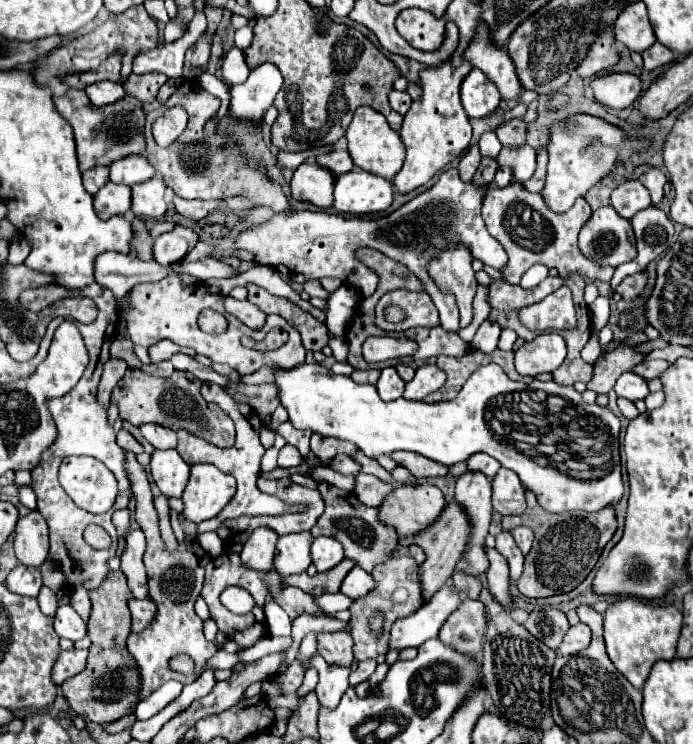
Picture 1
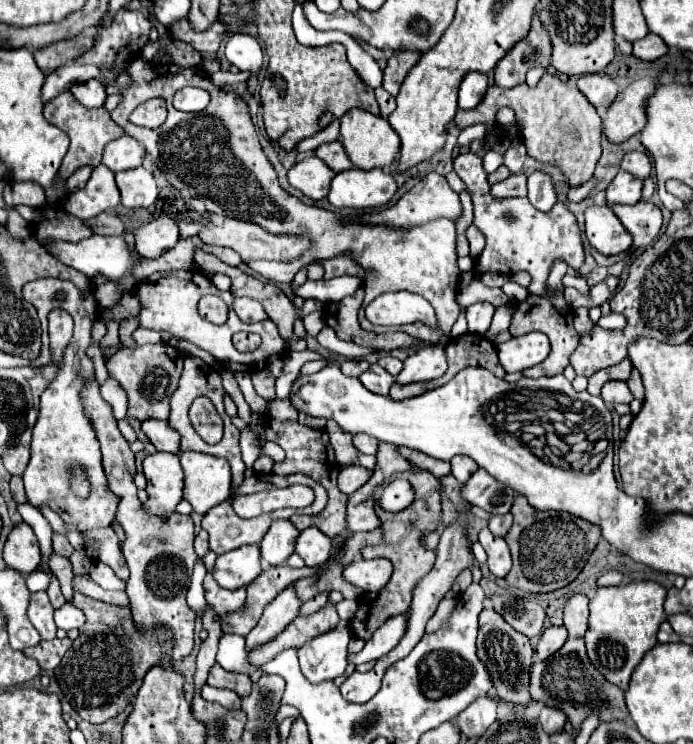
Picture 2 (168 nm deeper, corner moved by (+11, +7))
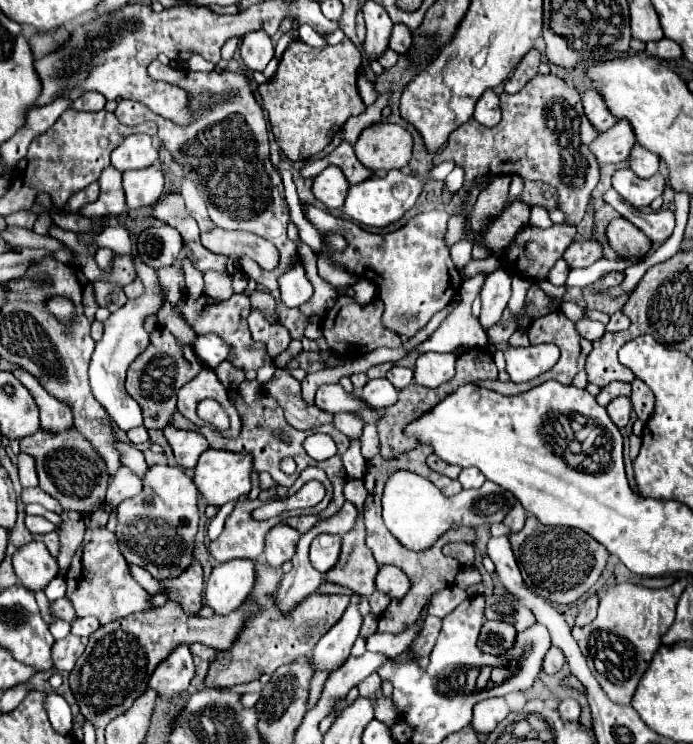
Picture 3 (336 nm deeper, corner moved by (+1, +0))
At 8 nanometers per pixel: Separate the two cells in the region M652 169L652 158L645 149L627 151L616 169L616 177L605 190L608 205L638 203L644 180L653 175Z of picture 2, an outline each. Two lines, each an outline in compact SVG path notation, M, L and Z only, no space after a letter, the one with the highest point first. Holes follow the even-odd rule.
M633 149L624 154L618 169L631 173L637 179L646 180L653 175L652 158L645 149Z
M616 169L616 177L605 190L608 205L638 203L642 198L642 186L644 180L637 179L624 170Z

